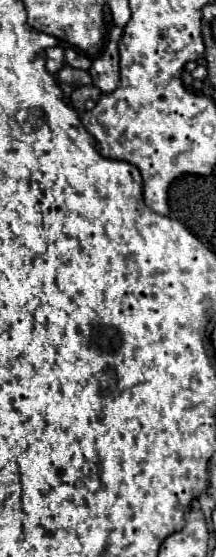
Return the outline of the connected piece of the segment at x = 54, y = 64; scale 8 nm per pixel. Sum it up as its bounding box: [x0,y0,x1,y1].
[47,47,65,75]

